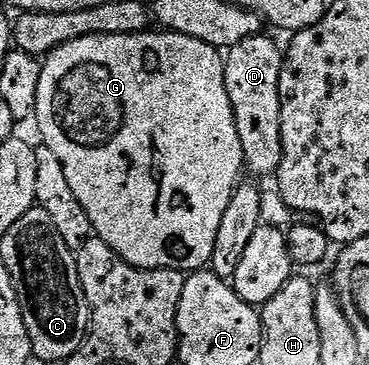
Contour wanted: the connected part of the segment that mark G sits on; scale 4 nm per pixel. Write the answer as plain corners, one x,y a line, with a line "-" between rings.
147,31
137,33
136,35
88,35
80,39
72,39
60,47
56,47
51,53
47,53
42,61
42,74
40,75
40,91
36,97
36,107
34,108
34,117
38,121
38,129
42,132
41,140
52,152
55,153
56,159
64,163
64,175
68,175
68,184
72,191
76,191
76,199
88,211
88,219
92,223
94,233
102,238
108,247
112,247
121,255
130,265
135,265
138,269
180,269
183,271
202,271
207,268
212,259
212,251
216,247
216,231
220,231
220,219
224,219
224,211
228,211
228,203
232,199
235,189
240,184
240,178
244,173
244,162
242,160
242,144
240,135
236,129
236,119
234,118
234,108
228,97
228,87
226,86
226,63
223,54
216,47
208,43
200,43
200,39
192,39
192,35
180,35
169,31

